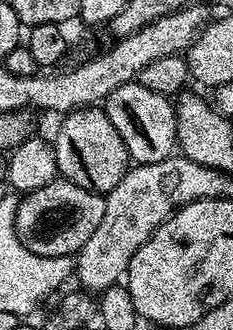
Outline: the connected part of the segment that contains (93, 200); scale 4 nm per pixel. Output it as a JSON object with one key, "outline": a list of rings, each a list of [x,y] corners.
{"outline":[[[57,179],[25,193],[16,210],[16,234],[32,254],[73,257],[92,238],[104,219],[105,195],[76,186],[71,180]]]}

